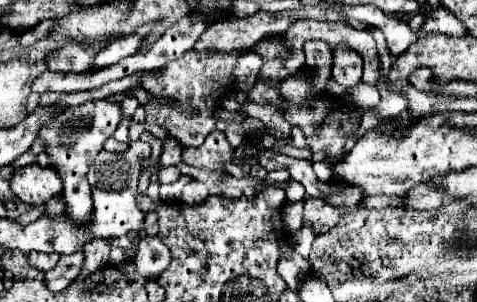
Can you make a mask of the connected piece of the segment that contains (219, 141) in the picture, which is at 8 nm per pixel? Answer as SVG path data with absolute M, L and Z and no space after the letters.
M212 130L198 148L182 148L182 162L226 174L226 162L234 160L234 148L220 130Z

